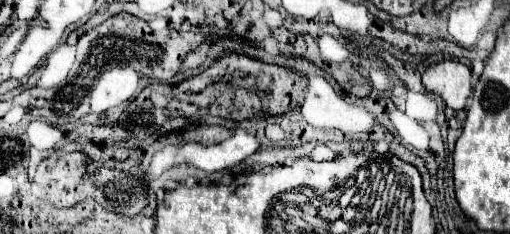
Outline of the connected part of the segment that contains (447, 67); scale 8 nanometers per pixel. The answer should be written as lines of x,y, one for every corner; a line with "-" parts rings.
443,60
425,70
423,86
427,92
441,96
445,106
459,112
471,96
471,70
459,60

